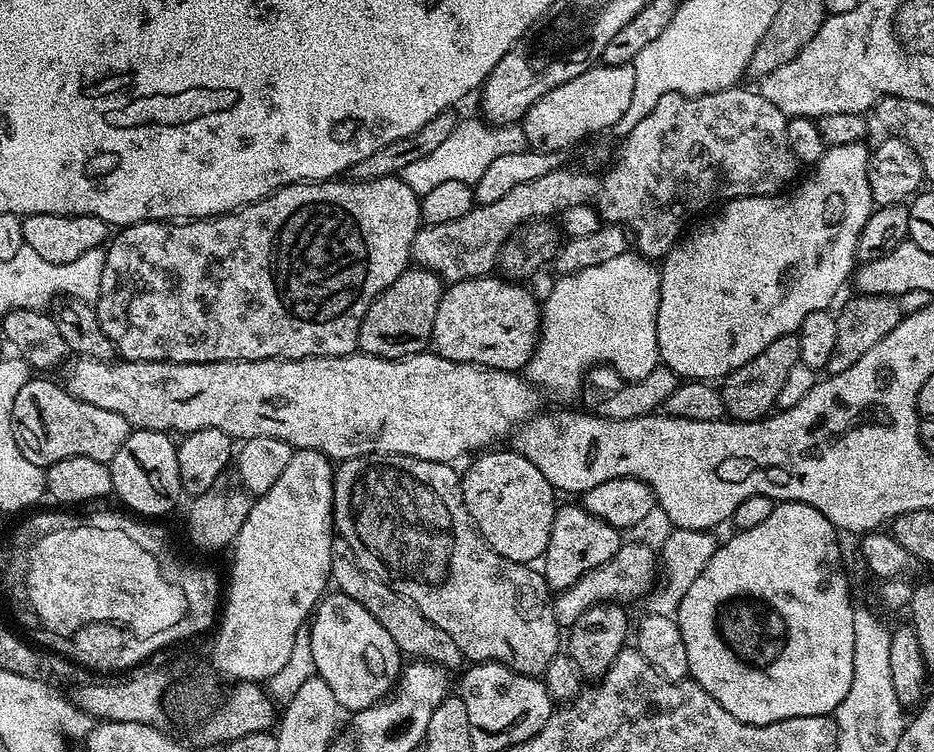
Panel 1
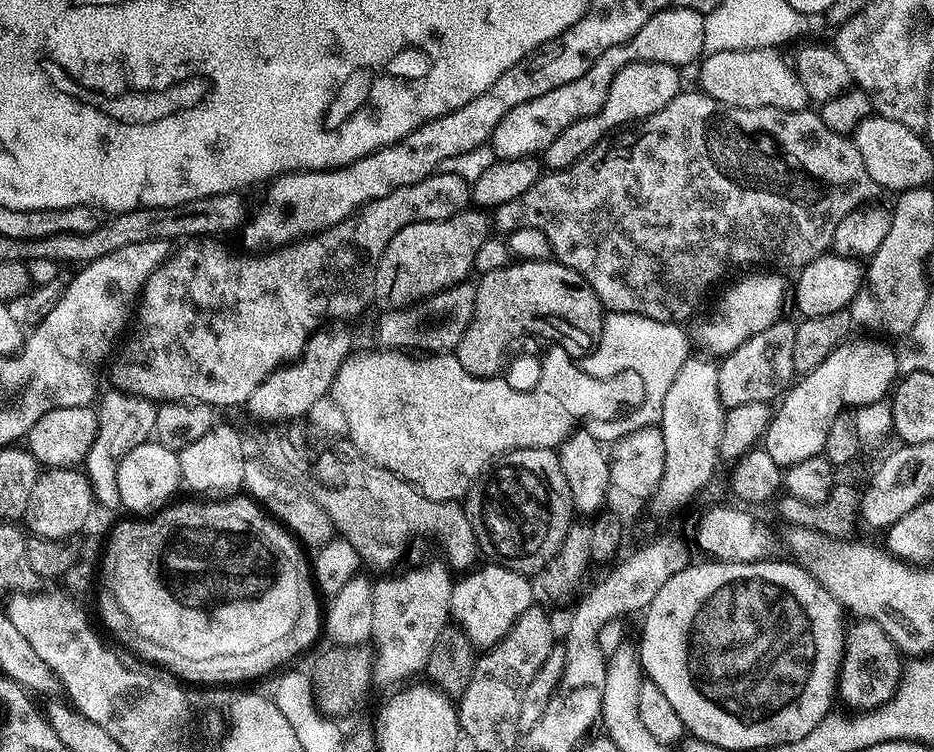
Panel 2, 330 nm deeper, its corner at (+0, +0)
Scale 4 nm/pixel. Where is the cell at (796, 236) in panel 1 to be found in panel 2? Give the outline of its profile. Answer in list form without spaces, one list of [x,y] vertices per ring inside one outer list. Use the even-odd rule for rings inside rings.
[[[744,276],[724,292],[712,324],[700,324],[696,328],[696,340],[716,358],[723,358],[733,352],[746,338],[766,330],[773,322],[781,319],[784,308],[784,280],[780,276]]]

